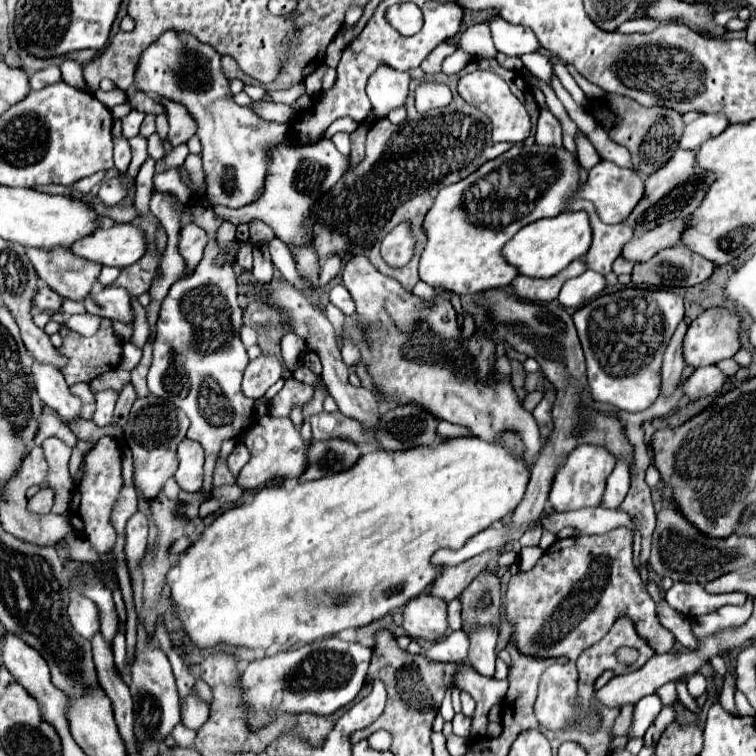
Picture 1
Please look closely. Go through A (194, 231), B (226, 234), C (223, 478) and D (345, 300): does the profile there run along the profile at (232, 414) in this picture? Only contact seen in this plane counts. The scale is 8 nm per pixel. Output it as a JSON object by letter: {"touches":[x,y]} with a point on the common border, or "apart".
{"A":{"touches":[204,246]},"B":{"touches":[218,240]},"C":{"touches":[213,472]},"D":"apart"}

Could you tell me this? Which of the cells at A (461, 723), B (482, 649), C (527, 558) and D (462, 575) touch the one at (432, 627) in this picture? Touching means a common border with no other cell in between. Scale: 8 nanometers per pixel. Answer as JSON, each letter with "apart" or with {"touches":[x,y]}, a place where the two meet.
{"A":"apart","B":"apart","C":"apart","D":{"touches":[438,597]}}

